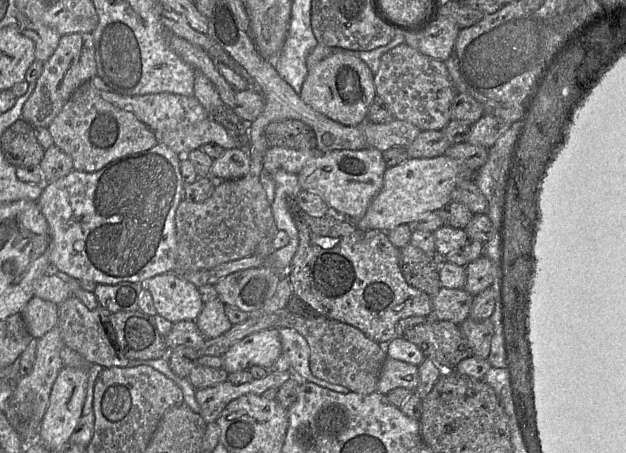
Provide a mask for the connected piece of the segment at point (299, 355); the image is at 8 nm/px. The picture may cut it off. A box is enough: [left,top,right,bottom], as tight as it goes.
[279,328,351,394]

